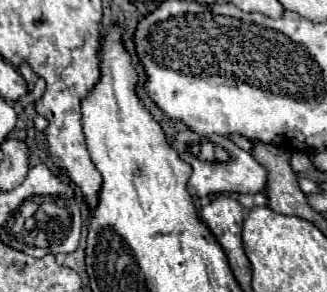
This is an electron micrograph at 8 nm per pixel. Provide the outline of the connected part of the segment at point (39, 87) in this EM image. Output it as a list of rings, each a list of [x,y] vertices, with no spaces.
[[[38,77],[36,83],[34,83],[34,89],[20,101],[20,105],[22,105],[22,107],[26,107],[26,105],[34,105],[34,103],[44,95],[44,91],[46,91],[46,81],[42,81],[42,77]]]

